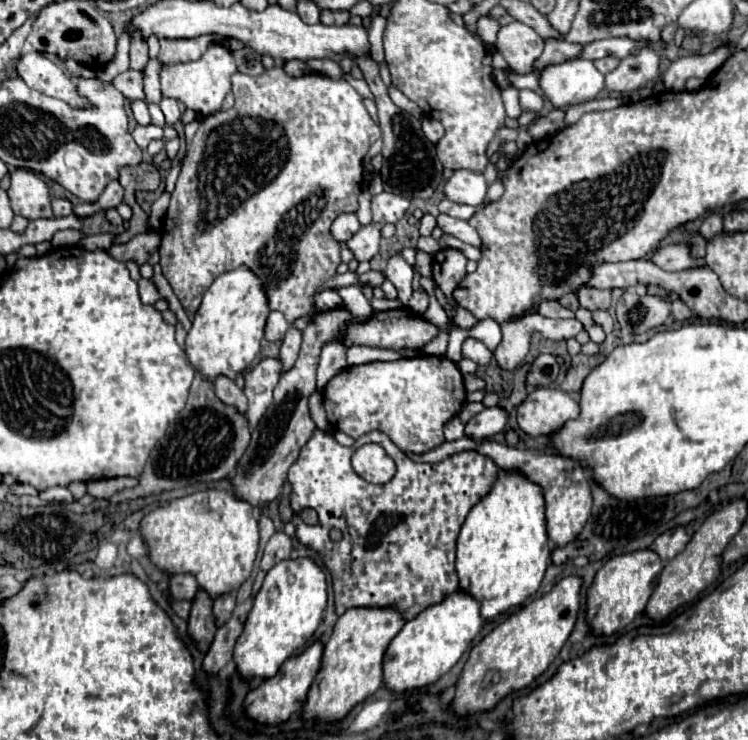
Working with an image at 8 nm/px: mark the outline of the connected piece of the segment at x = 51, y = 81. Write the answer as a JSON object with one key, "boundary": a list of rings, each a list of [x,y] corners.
{"boundary":[[[35,50],[17,60],[17,74],[29,88],[39,90],[41,94],[65,100],[71,106],[87,106],[87,102],[75,94],[75,84],[63,68]]]}

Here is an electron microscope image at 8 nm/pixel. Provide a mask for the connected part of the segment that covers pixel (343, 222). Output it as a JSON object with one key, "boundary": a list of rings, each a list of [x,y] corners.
{"boundary":[[[341,214],[339,218],[335,218],[335,222],[333,222],[333,226],[331,226],[331,234],[333,234],[333,238],[337,240],[337,242],[347,242],[357,230],[361,228],[361,224],[359,224],[359,220],[357,220],[357,216],[355,214]]]}

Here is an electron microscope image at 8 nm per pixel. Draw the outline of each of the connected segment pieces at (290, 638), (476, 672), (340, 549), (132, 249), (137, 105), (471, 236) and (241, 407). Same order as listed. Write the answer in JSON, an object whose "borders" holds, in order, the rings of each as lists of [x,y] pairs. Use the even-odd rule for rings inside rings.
{"borders":[[[[291,558],[275,564],[257,592],[245,628],[235,644],[233,660],[243,678],[271,678],[281,664],[317,630],[327,606],[325,572],[311,558]]],[[[567,576],[559,580],[551,592],[521,606],[497,624],[477,646],[473,646],[457,682],[453,710],[461,716],[491,710],[503,696],[513,690],[527,688],[539,674],[543,674],[573,632],[581,606],[581,586],[581,576]]],[[[315,430],[303,446],[299,460],[289,470],[289,482],[293,486],[291,508],[295,512],[293,524],[297,526],[299,542],[317,550],[333,576],[337,614],[353,606],[395,606],[405,620],[411,620],[455,592],[459,588],[459,576],[455,572],[457,534],[471,506],[491,488],[497,472],[495,462],[477,450],[457,452],[437,464],[427,464],[413,462],[379,430],[357,438],[355,446],[349,448],[341,446],[331,434]],[[367,442],[391,448],[397,474],[389,484],[367,484],[351,468],[349,458],[353,450]],[[383,502],[397,506],[385,508]],[[305,508],[317,510],[317,526],[307,526],[301,520],[299,512]],[[333,528],[341,530],[341,540],[329,538]]],[[[151,232],[151,234],[137,234],[127,244],[115,244],[115,246],[111,246],[109,254],[113,258],[123,260],[123,262],[133,260],[135,264],[143,266],[143,264],[147,264],[149,256],[159,248],[159,242],[161,242],[161,236],[155,234],[155,232]]],[[[135,100],[135,102],[133,102],[133,116],[135,116],[135,120],[137,120],[139,124],[143,124],[143,126],[149,126],[149,124],[151,124],[151,116],[149,116],[147,104],[145,104],[143,100]]],[[[439,214],[439,216],[437,216],[437,226],[439,226],[445,234],[451,234],[451,236],[455,236],[455,238],[459,238],[459,240],[463,240],[463,242],[479,248],[479,250],[485,250],[483,240],[479,238],[477,230],[475,230],[467,220],[459,220],[459,218],[451,218],[451,216],[447,216],[447,214]]],[[[217,376],[215,382],[213,382],[213,386],[215,386],[215,394],[217,394],[217,398],[219,398],[221,402],[227,402],[227,404],[235,406],[239,412],[245,412],[245,408],[247,408],[247,398],[245,398],[243,390],[237,388],[231,378],[227,378],[227,376]]]]}

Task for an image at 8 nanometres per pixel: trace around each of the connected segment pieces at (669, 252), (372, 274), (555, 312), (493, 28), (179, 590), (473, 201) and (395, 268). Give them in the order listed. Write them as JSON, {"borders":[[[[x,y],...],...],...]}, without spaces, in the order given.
{"borders":[[[[687,244],[663,246],[651,254],[651,262],[667,272],[677,272],[677,270],[685,270],[687,266],[701,266],[703,264],[703,260],[691,258]]],[[[369,270],[369,272],[365,272],[365,274],[359,276],[359,284],[369,284],[369,286],[373,286],[373,288],[375,288],[375,286],[381,286],[383,280],[385,280],[383,272],[377,272],[377,270]]],[[[543,301],[538,308],[538,312],[548,318],[575,318],[575,313],[565,309],[558,301]]],[[[483,16],[477,20],[477,36],[479,36],[485,44],[495,45],[500,28],[501,25],[498,20],[489,16]]],[[[193,574],[169,576],[169,586],[171,586],[171,596],[175,600],[189,600],[189,602],[195,598],[195,594],[199,590],[199,584]]],[[[455,170],[445,184],[445,196],[457,204],[477,206],[485,200],[487,188],[489,184],[483,174],[473,170]]],[[[395,254],[389,258],[387,268],[385,268],[385,276],[395,284],[397,292],[399,292],[399,300],[403,304],[409,302],[413,290],[411,290],[411,282],[413,282],[413,268],[405,262],[405,258],[401,254]]]]}

